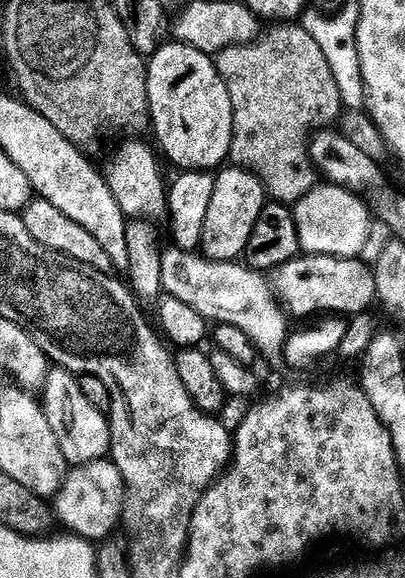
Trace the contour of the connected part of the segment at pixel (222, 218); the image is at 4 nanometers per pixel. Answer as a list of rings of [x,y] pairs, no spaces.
[[[225,166],[216,175],[214,194],[210,199],[210,210],[203,226],[200,242],[203,256],[214,262],[231,263],[239,260],[250,241],[250,233],[254,233],[254,225],[262,213],[265,202],[266,192],[259,177],[245,171],[243,167]]]

